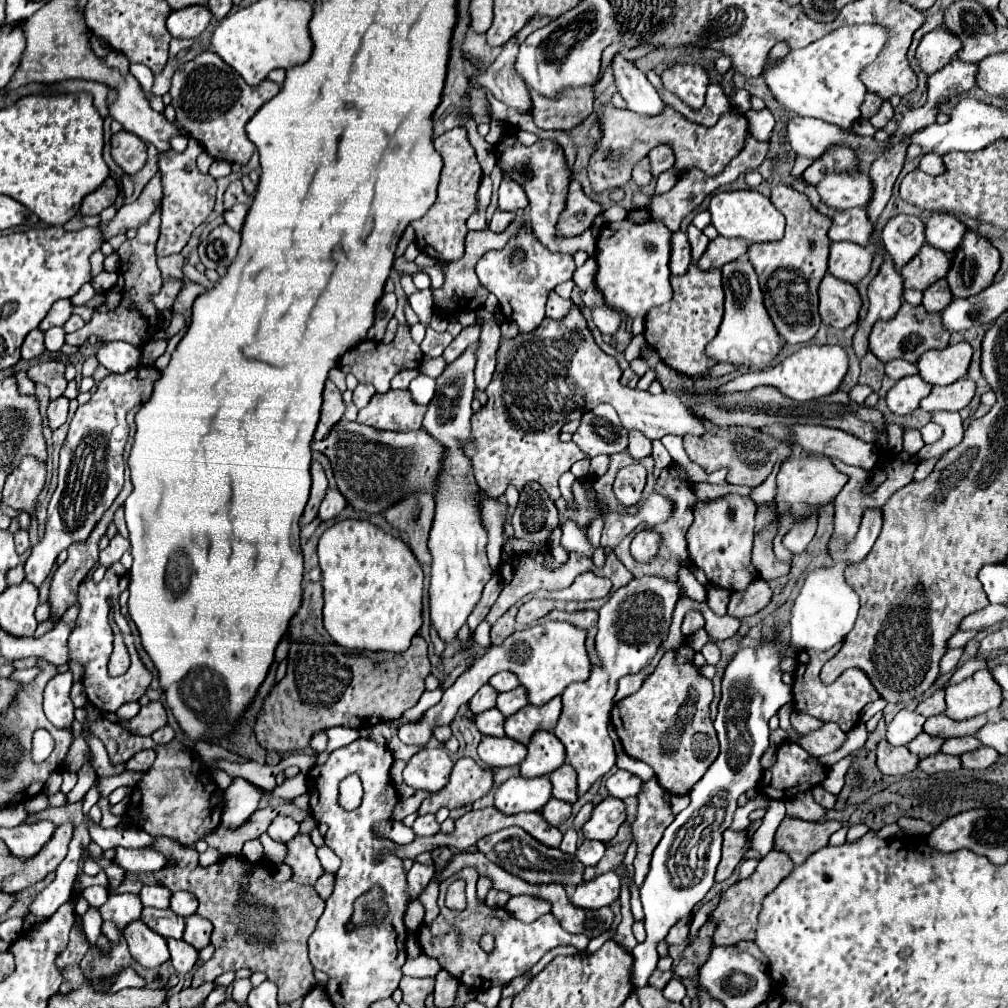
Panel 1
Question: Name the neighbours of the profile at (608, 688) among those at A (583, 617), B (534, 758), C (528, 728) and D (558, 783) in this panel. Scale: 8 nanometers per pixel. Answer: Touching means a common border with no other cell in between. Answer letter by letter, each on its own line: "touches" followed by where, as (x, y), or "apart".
A: touches (595, 644)
B: touches (561, 743)
C: touches (560, 712)
D: touches (576, 776)

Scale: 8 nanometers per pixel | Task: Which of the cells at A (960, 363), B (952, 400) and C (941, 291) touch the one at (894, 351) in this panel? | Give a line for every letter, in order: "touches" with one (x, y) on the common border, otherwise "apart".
A: touches (932, 349)
B: apart
C: touches (928, 311)

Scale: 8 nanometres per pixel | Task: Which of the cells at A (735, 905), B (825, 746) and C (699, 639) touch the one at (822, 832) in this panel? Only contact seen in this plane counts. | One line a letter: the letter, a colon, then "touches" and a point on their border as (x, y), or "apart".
A: touches (786, 855)
B: apart
C: apart

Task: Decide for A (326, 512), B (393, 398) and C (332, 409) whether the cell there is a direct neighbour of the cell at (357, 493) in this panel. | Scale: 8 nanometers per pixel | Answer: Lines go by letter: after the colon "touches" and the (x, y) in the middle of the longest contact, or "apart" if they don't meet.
A: touches (342, 495)
B: touches (386, 430)
C: touches (328, 431)

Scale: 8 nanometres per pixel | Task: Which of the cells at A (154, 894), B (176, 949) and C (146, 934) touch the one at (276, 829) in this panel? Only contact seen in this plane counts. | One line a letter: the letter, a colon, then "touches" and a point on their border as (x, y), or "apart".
A: apart
B: apart
C: apart

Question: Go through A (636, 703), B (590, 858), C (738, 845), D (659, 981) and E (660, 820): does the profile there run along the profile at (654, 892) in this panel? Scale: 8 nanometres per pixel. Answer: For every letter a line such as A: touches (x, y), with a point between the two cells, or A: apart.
A: touches (715, 758)
B: apart
C: touches (720, 853)
D: touches (649, 976)
E: touches (654, 849)

